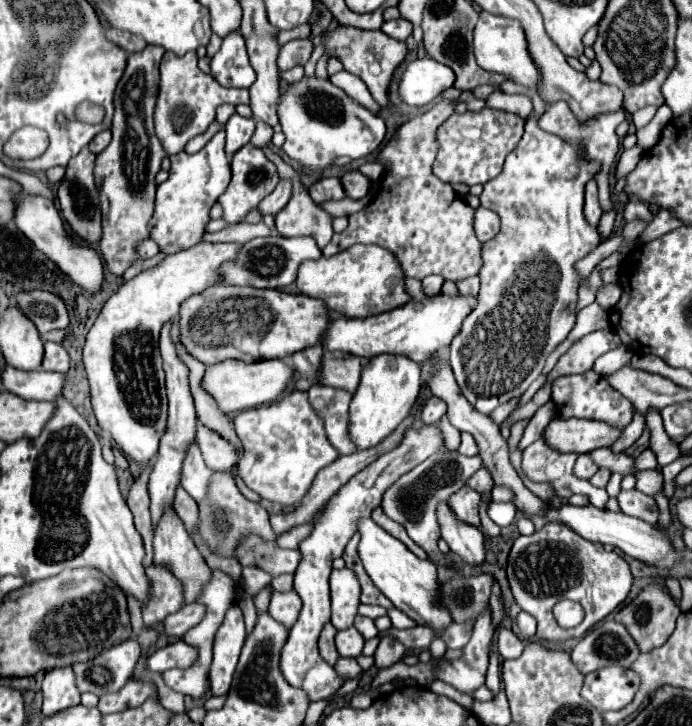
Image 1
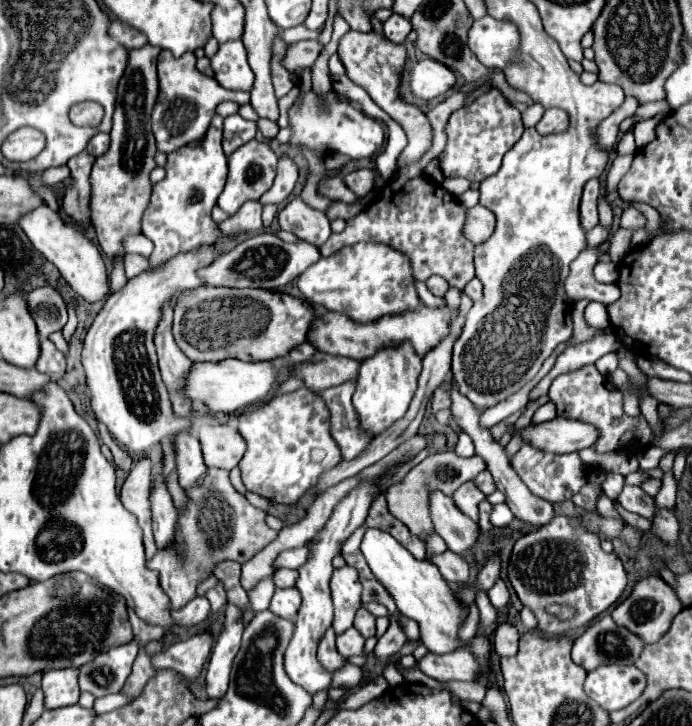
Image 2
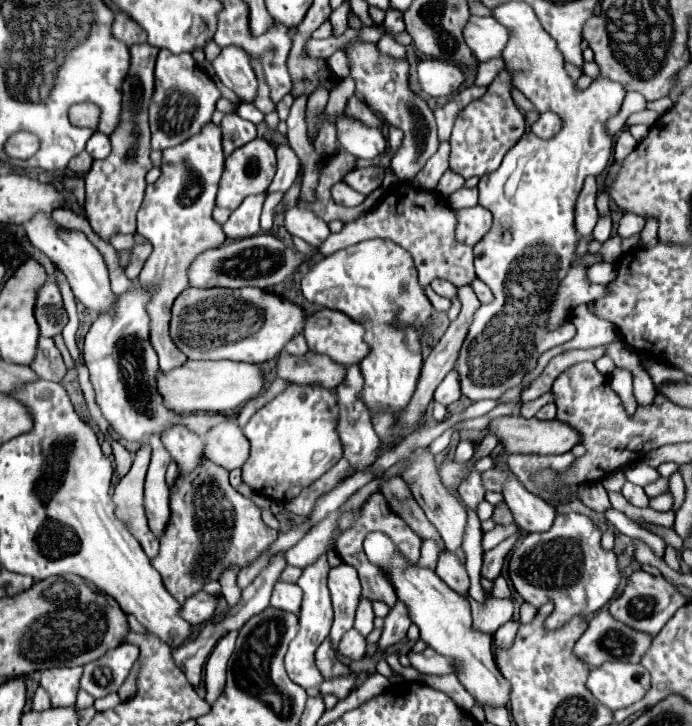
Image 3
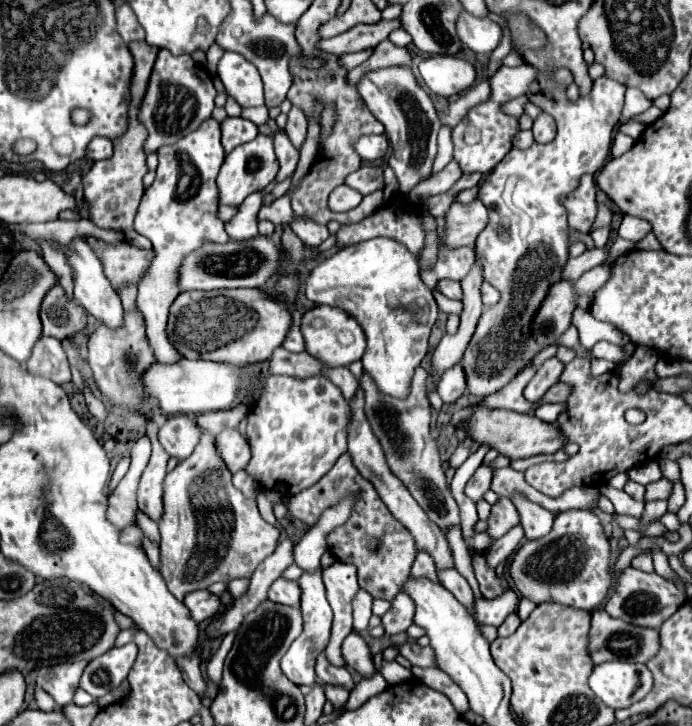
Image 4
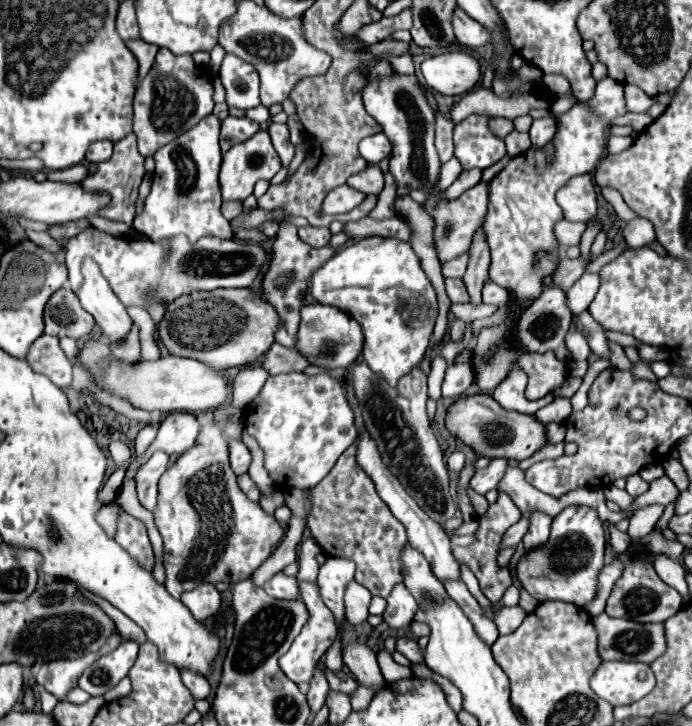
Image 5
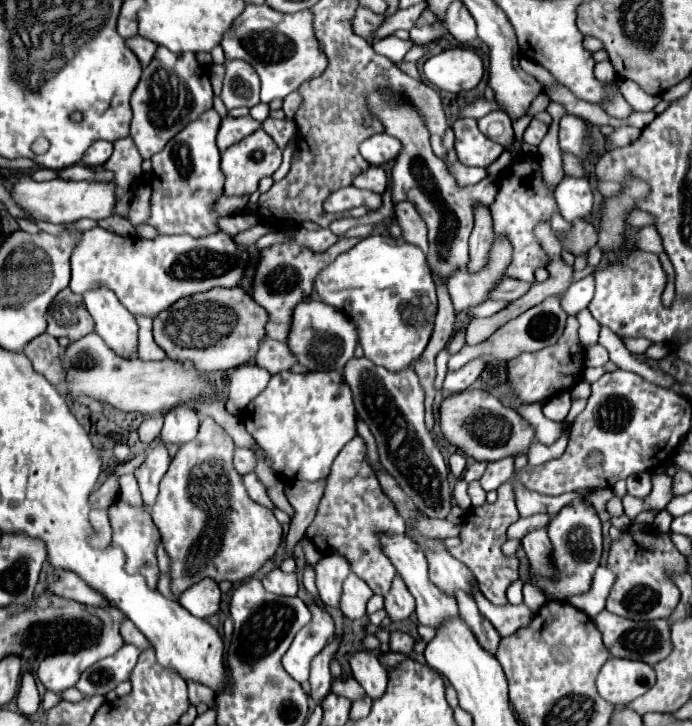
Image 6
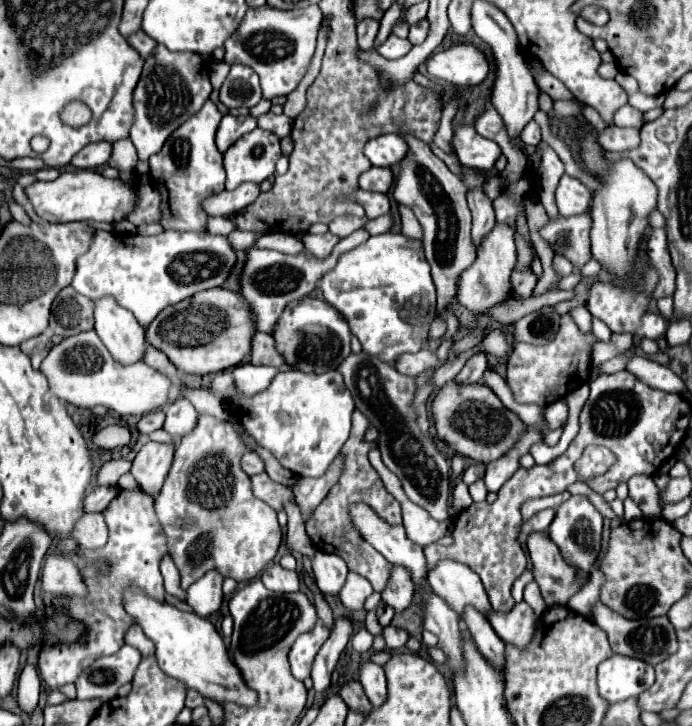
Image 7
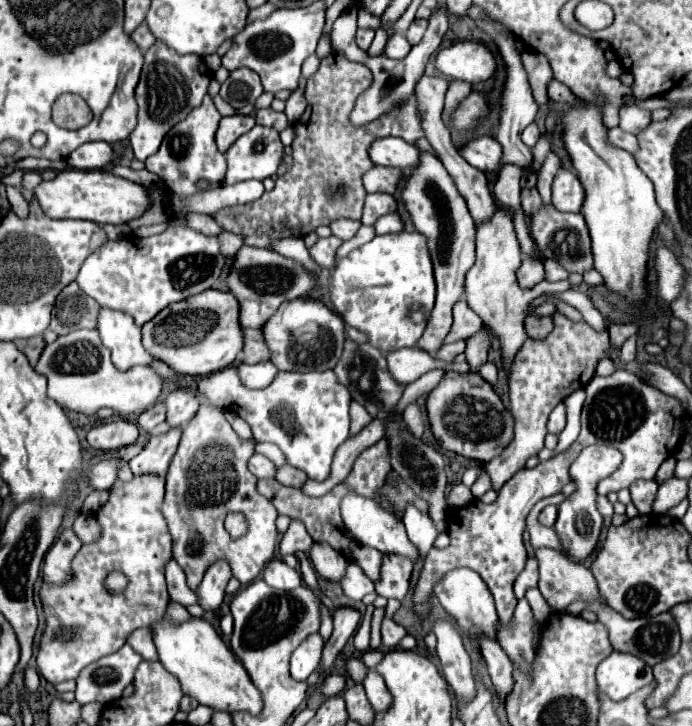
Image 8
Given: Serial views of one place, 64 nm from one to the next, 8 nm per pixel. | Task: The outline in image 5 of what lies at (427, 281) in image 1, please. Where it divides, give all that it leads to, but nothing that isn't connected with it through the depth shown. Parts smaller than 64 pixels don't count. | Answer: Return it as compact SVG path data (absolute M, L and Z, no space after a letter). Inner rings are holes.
M448 278L446 280L446 292L448 292L448 298L452 302L462 302L462 304L468 302L468 292L466 292L464 282L460 278Z

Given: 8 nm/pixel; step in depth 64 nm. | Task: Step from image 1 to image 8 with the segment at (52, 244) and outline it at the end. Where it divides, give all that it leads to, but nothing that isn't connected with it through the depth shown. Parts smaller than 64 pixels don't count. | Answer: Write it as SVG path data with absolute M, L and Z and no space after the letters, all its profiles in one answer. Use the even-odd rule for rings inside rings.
M102 306L98 314L98 334L102 344L112 352L112 362L118 370L150 364L152 356L148 356L142 346L140 326L128 312L116 312Z

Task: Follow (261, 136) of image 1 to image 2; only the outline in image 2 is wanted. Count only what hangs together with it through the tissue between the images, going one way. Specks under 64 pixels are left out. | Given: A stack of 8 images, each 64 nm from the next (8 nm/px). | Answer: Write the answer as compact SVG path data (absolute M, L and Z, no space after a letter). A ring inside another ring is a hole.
M260 118L260 120L258 120L258 130L262 132L262 136L264 136L264 138L272 140L272 138L278 134L278 124L276 124L276 122L270 122L270 120Z

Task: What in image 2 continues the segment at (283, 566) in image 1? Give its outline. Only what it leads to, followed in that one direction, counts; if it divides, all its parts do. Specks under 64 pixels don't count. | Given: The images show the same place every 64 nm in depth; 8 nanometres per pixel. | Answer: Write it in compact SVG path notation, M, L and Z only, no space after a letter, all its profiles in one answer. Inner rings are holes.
M302 546L302 548L294 548L294 550L284 550L278 554L278 558L274 560L274 570L280 570L280 568L290 568L290 570L296 570L300 568L300 564L304 564L308 556L308 548Z

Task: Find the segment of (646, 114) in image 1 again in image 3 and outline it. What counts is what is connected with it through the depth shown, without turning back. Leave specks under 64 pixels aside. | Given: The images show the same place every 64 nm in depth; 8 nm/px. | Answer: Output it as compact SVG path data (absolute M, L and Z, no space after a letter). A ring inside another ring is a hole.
M668 96L647 103L647 109L654 110L660 115L666 113L670 108L672 108L673 102Z

